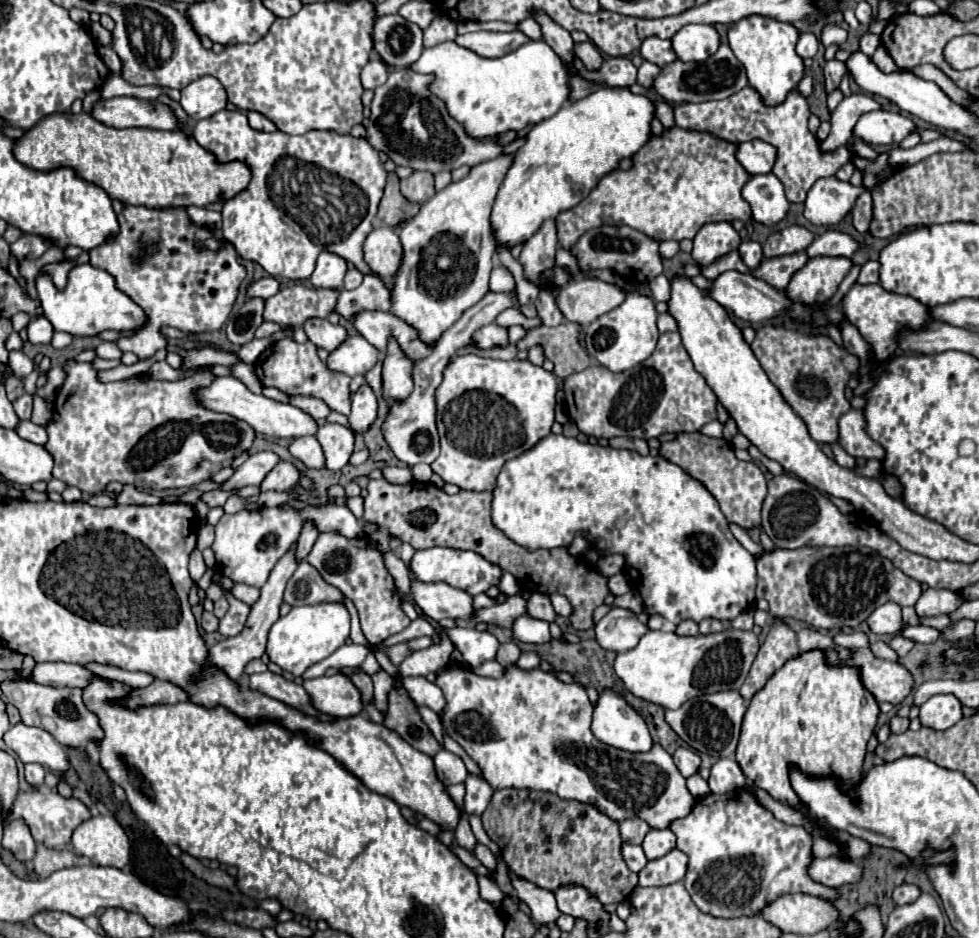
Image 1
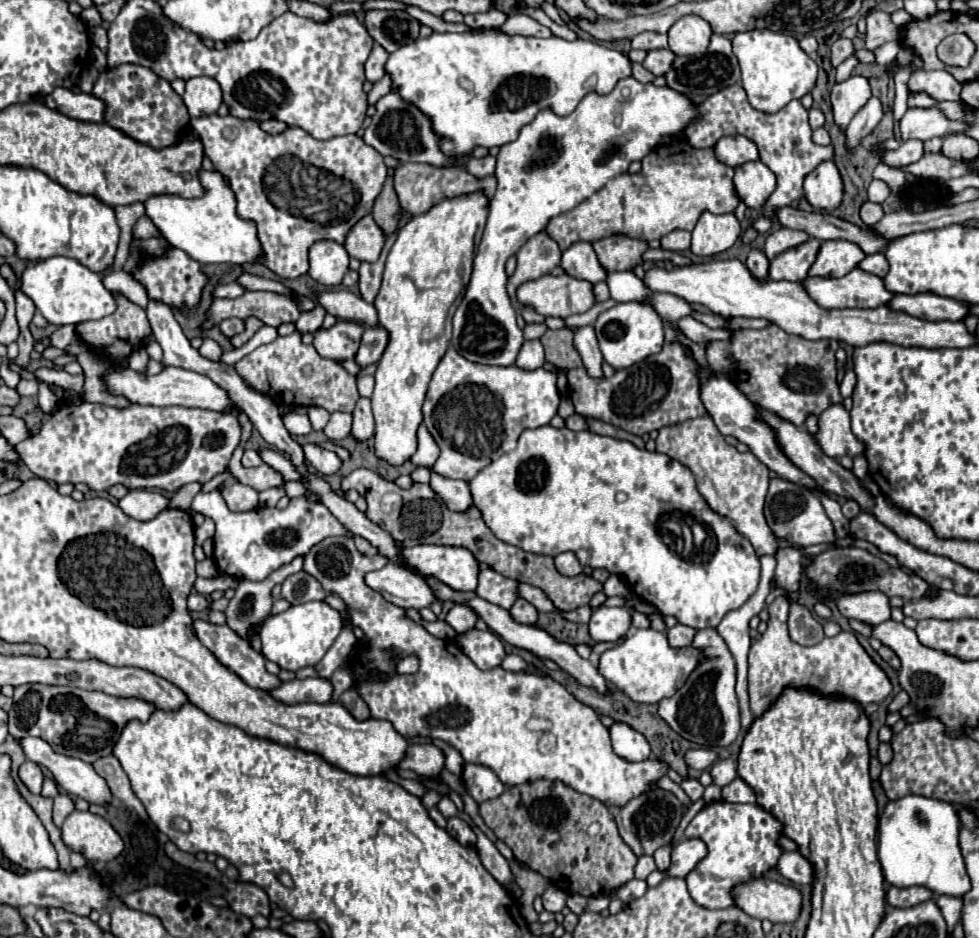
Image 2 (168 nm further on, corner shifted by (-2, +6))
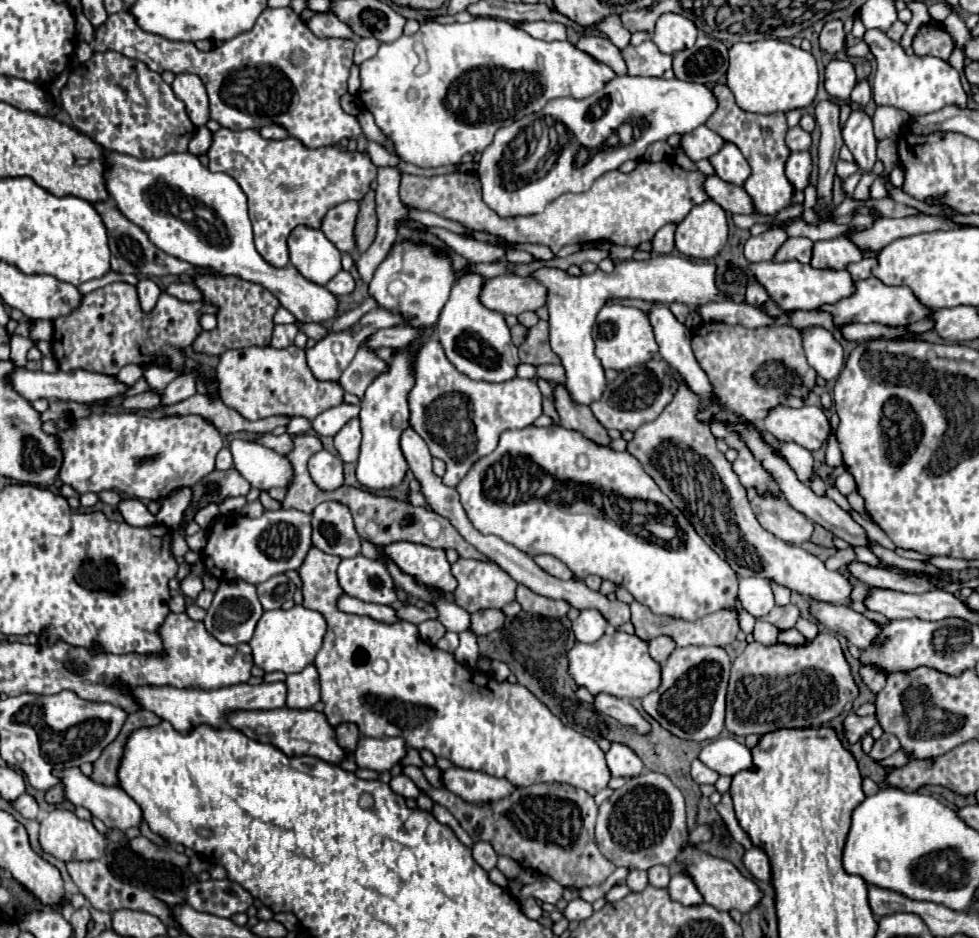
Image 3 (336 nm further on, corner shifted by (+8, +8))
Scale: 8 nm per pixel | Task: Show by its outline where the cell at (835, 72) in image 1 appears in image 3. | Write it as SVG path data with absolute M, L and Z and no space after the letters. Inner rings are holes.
M830 21L820 33L820 47L826 53L838 53L844 49L844 29L842 21Z

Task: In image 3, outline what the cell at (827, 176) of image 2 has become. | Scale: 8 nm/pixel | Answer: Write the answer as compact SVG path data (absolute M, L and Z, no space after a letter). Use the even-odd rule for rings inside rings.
M808 151L792 153L786 161L786 177L794 185L794 189L806 189L812 173L812 157Z

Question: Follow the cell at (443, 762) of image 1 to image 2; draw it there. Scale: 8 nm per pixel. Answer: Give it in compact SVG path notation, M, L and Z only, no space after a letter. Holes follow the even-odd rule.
M410 743L398 769L410 769L418 775L438 775L444 769L444 753L432 743Z

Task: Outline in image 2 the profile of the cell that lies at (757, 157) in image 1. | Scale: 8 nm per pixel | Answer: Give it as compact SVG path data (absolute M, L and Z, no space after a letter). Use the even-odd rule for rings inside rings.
M742 135L718 139L718 143L714 145L714 153L718 155L718 161L722 161L730 167L736 167L736 165L742 165L746 161L756 161L758 159L756 145Z

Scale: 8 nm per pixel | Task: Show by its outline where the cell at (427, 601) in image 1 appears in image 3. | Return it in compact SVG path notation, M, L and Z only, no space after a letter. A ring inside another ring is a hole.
M364 555L342 559L338 567L338 581L346 595L358 597L366 603L390 605L398 601L396 585L388 569L376 559L368 559Z

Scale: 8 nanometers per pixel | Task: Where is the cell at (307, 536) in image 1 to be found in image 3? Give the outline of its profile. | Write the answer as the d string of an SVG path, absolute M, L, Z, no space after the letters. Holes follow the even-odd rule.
M222 581L216 595L214 595L214 601L206 613L206 619L204 619L204 625L206 629L220 641L220 643L226 643L226 645L238 645L238 643L248 643L252 639L252 633L254 633L254 627L258 623L258 619L262 617L264 609L258 601L258 593L256 593L256 585L252 583L246 583L246 581Z

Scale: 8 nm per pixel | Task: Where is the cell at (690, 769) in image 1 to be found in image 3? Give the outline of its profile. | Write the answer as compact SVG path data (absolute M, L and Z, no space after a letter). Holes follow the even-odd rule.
M716 739L708 743L698 759L720 775L736 775L738 771L752 769L750 749L736 739Z

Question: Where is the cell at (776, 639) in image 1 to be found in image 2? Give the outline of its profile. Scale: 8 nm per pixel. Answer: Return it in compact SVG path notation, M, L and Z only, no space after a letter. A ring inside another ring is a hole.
M776 597L768 607L768 613L770 621L766 633L752 643L748 653L748 697L754 717L762 717L786 687L810 689L822 697L850 699L858 705L882 703L892 693L892 683L886 673L868 657L854 633L840 631L836 637L826 637L814 647L802 647L788 637L788 601Z

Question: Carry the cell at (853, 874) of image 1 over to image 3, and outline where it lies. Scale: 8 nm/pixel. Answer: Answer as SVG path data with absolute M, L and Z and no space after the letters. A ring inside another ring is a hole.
M760 847L748 849L744 855L744 865L758 881L772 881L772 865L764 849Z

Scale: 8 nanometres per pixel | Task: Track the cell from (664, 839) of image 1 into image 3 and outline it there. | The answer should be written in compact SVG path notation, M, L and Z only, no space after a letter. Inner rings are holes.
M654 865L648 869L648 881L654 885L654 887L668 887L668 881L670 881L670 869L664 867L664 865Z

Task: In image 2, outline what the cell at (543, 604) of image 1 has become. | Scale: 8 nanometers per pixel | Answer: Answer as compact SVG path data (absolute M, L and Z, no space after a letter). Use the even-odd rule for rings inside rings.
M518 599L512 607L510 607L510 615L514 621L522 623L522 625L534 625L538 619L538 611L526 601L526 599Z

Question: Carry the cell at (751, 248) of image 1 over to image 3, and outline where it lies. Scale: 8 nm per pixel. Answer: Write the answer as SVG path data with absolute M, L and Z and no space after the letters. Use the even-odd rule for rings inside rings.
M750 277L746 283L746 303L760 305L760 301L766 301L766 299L768 299L766 289L754 277Z

